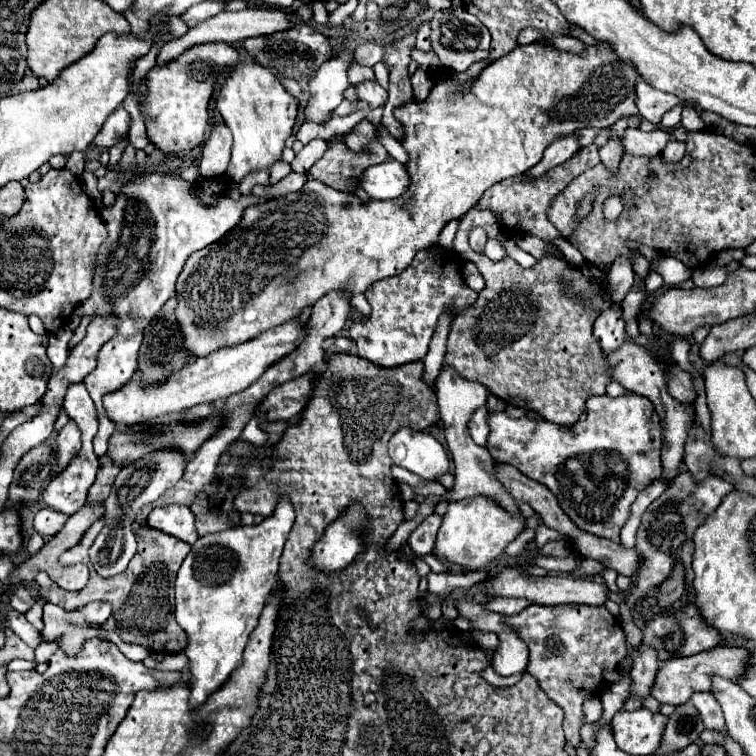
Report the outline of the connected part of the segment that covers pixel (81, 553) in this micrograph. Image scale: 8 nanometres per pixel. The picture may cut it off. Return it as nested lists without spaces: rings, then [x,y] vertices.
[[[82,536],[82,540],[78,542],[78,546],[66,550],[62,556],[60,556],[60,562],[66,564],[66,562],[82,562],[82,564],[88,564],[88,550],[84,546],[84,540],[86,536]]]

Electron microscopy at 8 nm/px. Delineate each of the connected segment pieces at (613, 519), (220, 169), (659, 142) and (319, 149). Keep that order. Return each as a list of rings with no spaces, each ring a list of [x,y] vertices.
[[[626,394],[620,398],[590,396],[586,400],[586,410],[580,420],[572,428],[554,426],[546,420],[530,420],[530,418],[510,418],[506,410],[488,412],[486,418],[490,426],[490,436],[486,442],[486,450],[496,462],[506,462],[518,468],[528,478],[544,484],[558,500],[564,514],[584,532],[608,538],[620,544],[620,528],[630,516],[630,506],[636,500],[638,492],[642,492],[648,484],[652,484],[662,474],[660,450],[662,450],[662,426],[660,418],[650,404],[648,398],[640,394]]]
[[[220,124],[212,128],[210,138],[206,140],[200,156],[200,174],[202,176],[222,176],[230,162],[230,148],[232,148],[232,134],[228,126]]]
[[[683,127],[676,129],[668,134],[664,130],[652,130],[652,132],[642,132],[636,128],[628,128],[624,134],[624,152],[634,154],[634,156],[658,156],[666,142],[671,139],[685,142],[687,130]]]
[[[312,140],[310,144],[306,144],[306,146],[296,154],[296,158],[290,162],[292,172],[306,174],[306,172],[310,170],[310,166],[326,152],[326,146],[328,146],[326,140]]]

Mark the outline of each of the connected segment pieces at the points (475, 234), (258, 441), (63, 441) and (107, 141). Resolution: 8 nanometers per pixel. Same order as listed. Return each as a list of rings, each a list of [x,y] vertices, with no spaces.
[[[474,228],[474,230],[470,232],[470,238],[468,238],[472,250],[476,250],[476,252],[484,252],[486,240],[488,240],[488,236],[486,236],[486,232],[484,232],[482,228]]]
[[[252,418],[248,424],[245,426],[240,438],[246,440],[248,442],[252,442],[252,444],[257,446],[262,446],[266,443],[267,436],[266,433],[263,432],[259,428],[259,423],[256,418]]]
[[[68,420],[68,424],[58,432],[56,442],[58,442],[56,464],[58,468],[66,468],[70,460],[78,454],[78,446],[80,446],[80,430],[74,420]]]
[[[120,106],[114,114],[110,114],[110,118],[102,126],[102,130],[96,134],[94,144],[108,150],[114,144],[118,144],[122,138],[126,138],[128,128],[130,128],[130,114]]]

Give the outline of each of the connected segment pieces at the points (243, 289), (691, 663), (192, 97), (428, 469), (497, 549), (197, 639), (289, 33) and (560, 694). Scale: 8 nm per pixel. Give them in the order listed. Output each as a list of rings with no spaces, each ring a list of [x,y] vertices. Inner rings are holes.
[[[596,42],[596,44],[586,44],[584,54],[574,54],[574,52],[566,52],[566,50],[558,50],[556,46],[548,44],[528,44],[528,46],[516,46],[510,54],[498,58],[496,62],[490,62],[486,68],[482,68],[482,72],[474,78],[474,82],[464,88],[462,84],[458,84],[456,80],[440,80],[430,96],[426,98],[426,102],[410,102],[406,106],[400,106],[398,110],[394,110],[394,114],[398,114],[398,120],[402,122],[404,130],[406,130],[406,138],[402,140],[402,146],[406,148],[406,152],[410,154],[410,162],[408,162],[408,170],[410,176],[414,178],[414,182],[410,184],[410,190],[396,200],[370,200],[370,202],[362,202],[356,194],[342,194],[338,190],[330,190],[328,186],[322,186],[318,180],[308,178],[308,182],[302,186],[300,192],[294,194],[286,194],[280,196],[276,200],[264,202],[260,206],[252,206],[250,210],[246,210],[246,214],[242,216],[242,222],[230,230],[230,234],[226,234],[226,238],[222,238],[222,242],[214,242],[198,252],[194,252],[188,260],[184,270],[178,276],[176,282],[176,298],[178,298],[178,322],[182,326],[184,338],[186,338],[186,348],[192,352],[192,356],[206,356],[214,350],[220,350],[224,346],[234,346],[234,344],[242,344],[246,340],[256,338],[258,334],[262,334],[264,330],[270,330],[274,326],[284,324],[286,320],[298,318],[302,308],[306,306],[314,306],[314,302],[318,298],[322,298],[322,294],[328,294],[330,290],[350,290],[352,294],[364,292],[370,284],[388,278],[388,276],[396,276],[400,274],[416,256],[418,250],[424,250],[428,246],[436,246],[438,244],[438,234],[442,232],[442,228],[450,222],[450,220],[460,220],[470,208],[474,208],[478,204],[478,200],[482,198],[482,194],[494,186],[496,182],[504,180],[504,178],[512,178],[512,176],[522,176],[528,168],[532,168],[534,164],[540,162],[544,150],[562,136],[574,134],[582,128],[610,128],[614,126],[614,122],[618,122],[624,116],[632,116],[638,114],[636,108],[636,80],[638,74],[634,70],[632,64],[624,62],[614,48],[608,42]]]
[[[720,646],[720,648],[714,648],[710,652],[700,652],[700,654],[686,656],[686,658],[670,658],[670,660],[660,664],[660,670],[656,674],[656,680],[654,680],[650,694],[660,704],[674,704],[676,706],[676,704],[688,702],[694,692],[710,690],[710,686],[712,686],[710,676],[712,674],[722,674],[722,676],[738,682],[742,672],[748,668],[748,656],[750,656],[750,652],[746,648]]]
[[[206,42],[192,46],[182,52],[174,62],[154,66],[146,74],[146,100],[142,106],[142,114],[146,118],[146,134],[148,142],[152,142],[164,154],[172,152],[190,152],[200,146],[208,116],[208,102],[214,90],[216,74],[220,68],[230,68],[240,58],[238,50],[224,42]]]
[[[410,428],[398,430],[388,442],[390,458],[396,466],[420,476],[428,482],[438,482],[450,472],[450,460],[444,446],[430,434]]]
[[[482,496],[464,498],[448,504],[448,512],[438,530],[434,554],[446,562],[454,562],[470,570],[480,570],[486,568],[490,562],[494,562],[524,528],[526,518],[514,516],[510,512],[506,514],[506,510],[498,502]]]
[[[282,498],[274,514],[258,526],[236,526],[198,538],[182,562],[174,584],[176,622],[188,634],[184,652],[188,656],[192,708],[202,706],[242,664],[248,636],[256,628],[270,592],[276,588],[278,562],[292,524],[294,508],[290,500]]]
[[[298,24],[294,28],[288,28],[280,34],[270,34],[270,36],[258,36],[258,38],[248,38],[246,42],[242,42],[242,46],[246,48],[246,52],[262,66],[266,66],[268,70],[274,72],[274,76],[278,78],[278,82],[282,82],[282,86],[294,94],[300,100],[310,98],[308,92],[308,82],[310,78],[314,78],[314,74],[318,72],[320,64],[330,60],[334,56],[334,50],[328,42],[328,38],[324,38],[322,34],[318,34],[312,26],[308,24]]]
[[[462,598],[458,602],[458,612],[474,624],[474,630],[498,634],[504,626],[512,626],[522,636],[522,640],[530,648],[532,660],[526,670],[540,682],[542,690],[566,712],[564,734],[566,740],[576,748],[580,744],[584,698],[594,696],[594,692],[602,688],[602,670],[616,670],[626,654],[626,638],[618,620],[604,606],[594,608],[576,604],[552,607],[532,604],[520,614],[504,618],[502,614],[484,610],[482,604],[476,604],[470,598]]]

